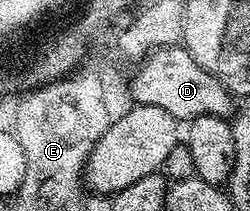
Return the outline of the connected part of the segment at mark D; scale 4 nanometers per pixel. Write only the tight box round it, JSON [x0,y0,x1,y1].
[126,45,233,120]

